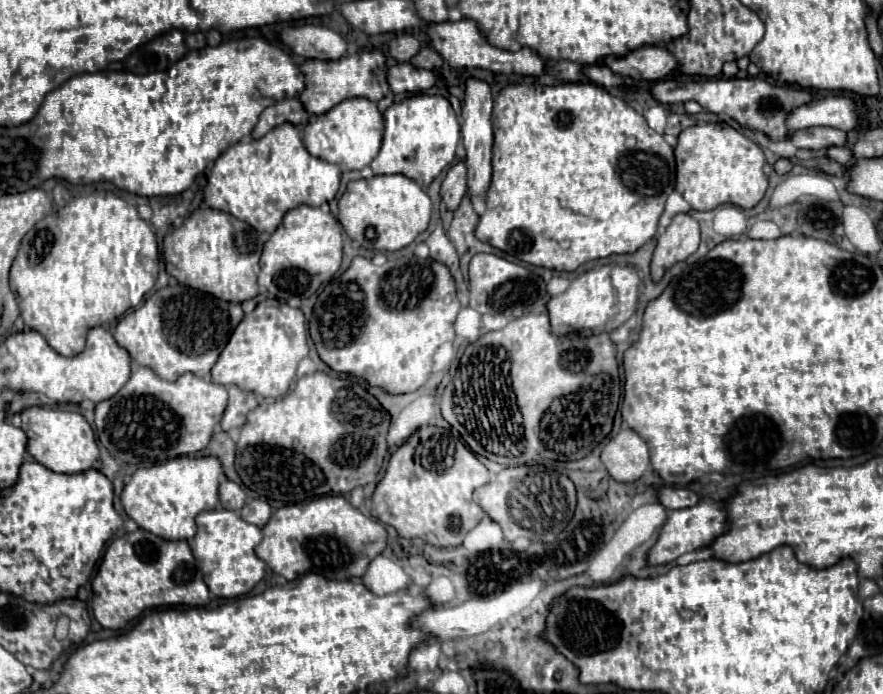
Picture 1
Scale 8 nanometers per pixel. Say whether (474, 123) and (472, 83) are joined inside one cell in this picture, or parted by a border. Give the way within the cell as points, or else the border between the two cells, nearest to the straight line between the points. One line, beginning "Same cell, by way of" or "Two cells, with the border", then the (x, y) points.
Same cell, by way of (476, 105)

